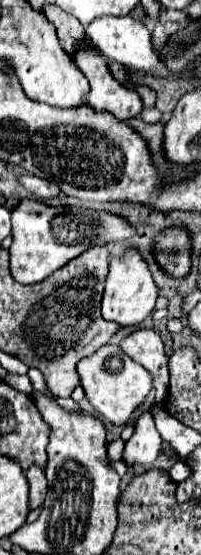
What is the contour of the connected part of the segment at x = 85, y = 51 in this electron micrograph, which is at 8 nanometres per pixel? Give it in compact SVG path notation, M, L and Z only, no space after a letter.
M91 41L77 43L73 61L89 81L91 89L87 93L87 103L91 107L107 109L119 121L127 121L141 113L143 109L141 97L135 91L123 87L117 79L113 79L107 59Z

